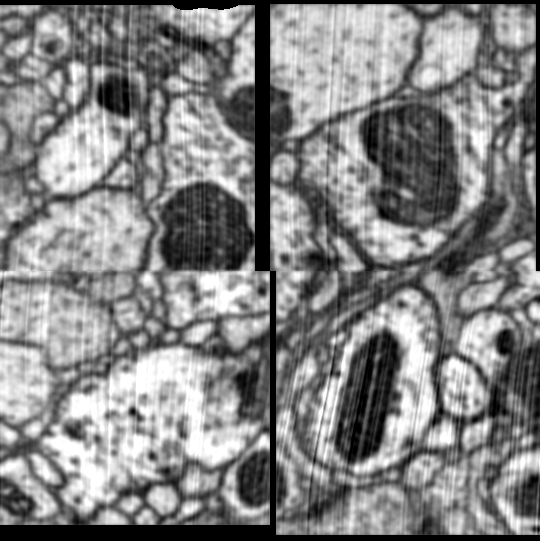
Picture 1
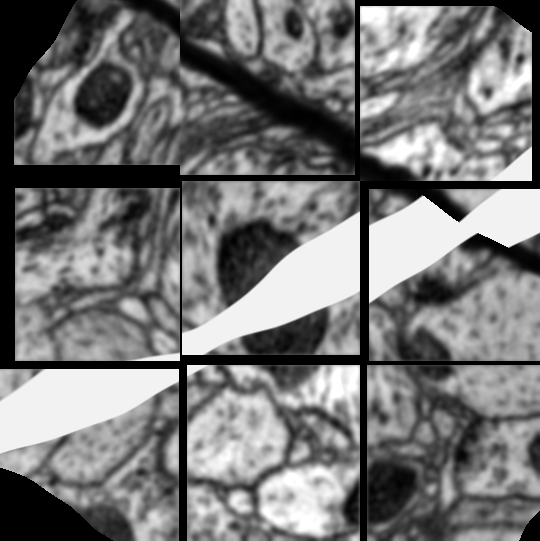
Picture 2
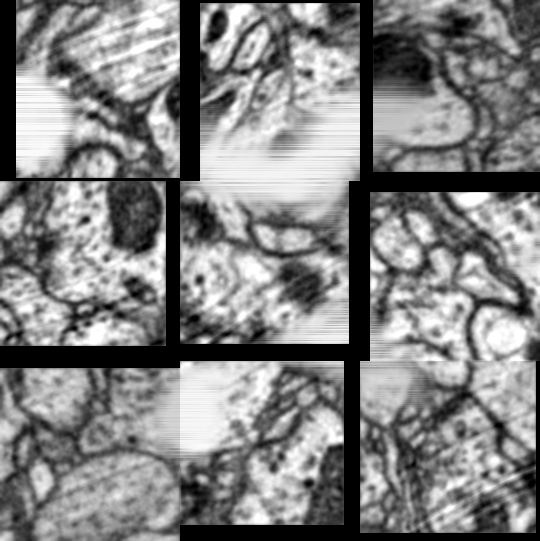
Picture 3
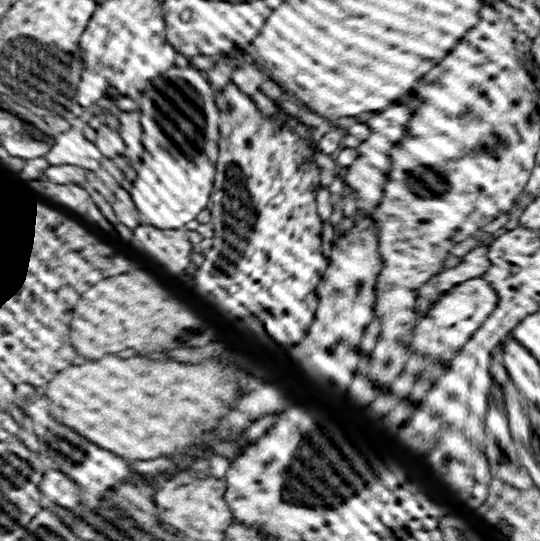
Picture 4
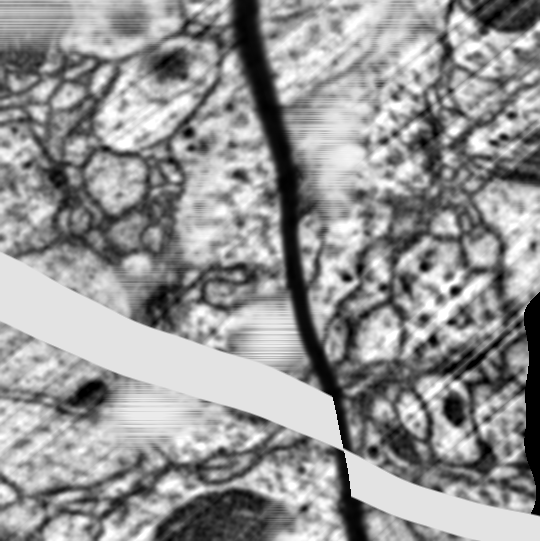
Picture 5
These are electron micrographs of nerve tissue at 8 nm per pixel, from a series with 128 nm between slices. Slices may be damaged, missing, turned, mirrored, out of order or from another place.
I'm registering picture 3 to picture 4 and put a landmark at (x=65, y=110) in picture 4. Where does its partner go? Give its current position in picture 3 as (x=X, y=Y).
(x=520, y=45)

